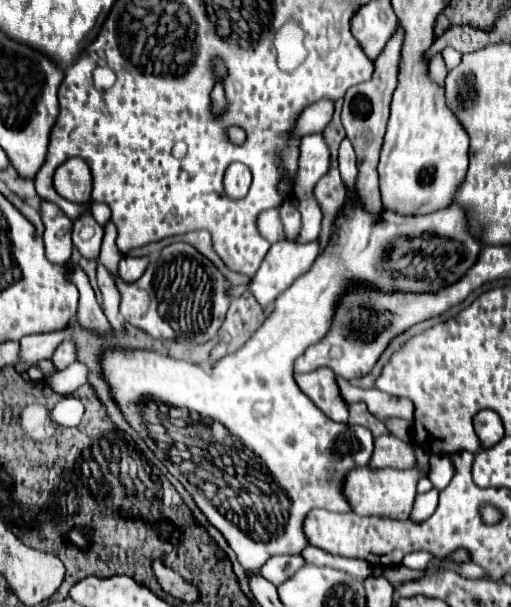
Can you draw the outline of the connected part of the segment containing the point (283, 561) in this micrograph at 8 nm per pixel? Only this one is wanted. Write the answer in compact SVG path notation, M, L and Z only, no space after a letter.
M301 554L275 556L261 568L261 576L267 578L271 584L281 586L287 578L291 578L291 574L295 574L299 568L303 568L303 564L305 564L305 560Z

